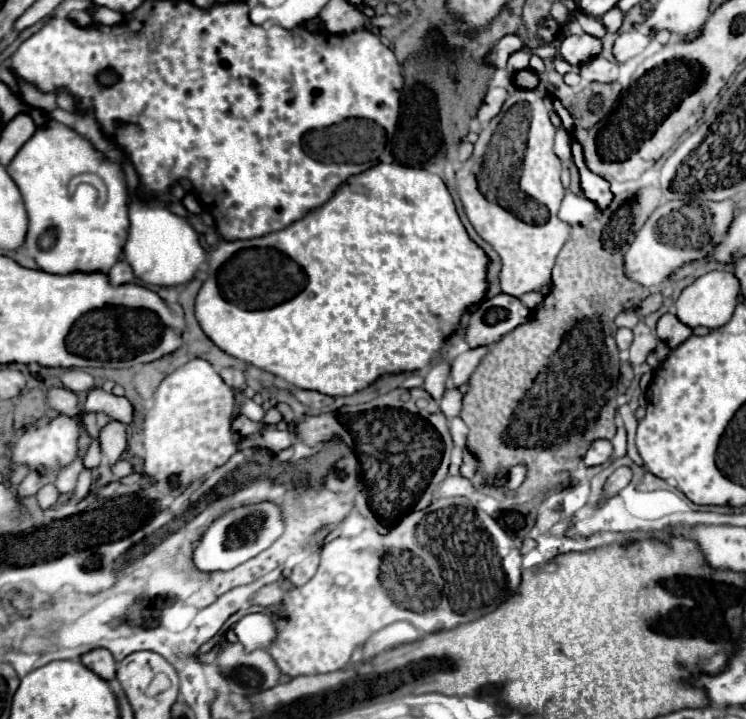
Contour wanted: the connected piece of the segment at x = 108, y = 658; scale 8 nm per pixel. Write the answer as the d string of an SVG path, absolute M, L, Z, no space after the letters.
M103 648L91 650L91 652L81 656L81 662L89 670L93 670L95 674L99 674L105 680L113 680L115 678L115 660L113 660L109 650L103 650Z

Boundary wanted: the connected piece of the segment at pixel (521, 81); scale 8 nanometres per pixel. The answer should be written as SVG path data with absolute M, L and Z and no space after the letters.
M521 70L513 76L513 82L519 86L519 88L525 88L525 90L533 90L539 86L539 76L533 72L533 70Z

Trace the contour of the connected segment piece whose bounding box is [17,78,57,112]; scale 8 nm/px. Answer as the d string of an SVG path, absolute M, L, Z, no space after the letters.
M17 78L17 84L19 84L19 90L23 92L23 100L33 106L33 108L41 108L45 112L53 112L57 108L55 100L57 100L57 90L51 90L51 92L43 92L39 90L37 86Z

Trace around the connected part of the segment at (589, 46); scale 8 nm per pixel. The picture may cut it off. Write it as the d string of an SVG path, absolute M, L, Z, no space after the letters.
M575 34L575 36L565 36L561 42L561 58L569 62L571 66L581 66L589 62L593 56L601 52L603 44L599 38L589 36L589 34Z

